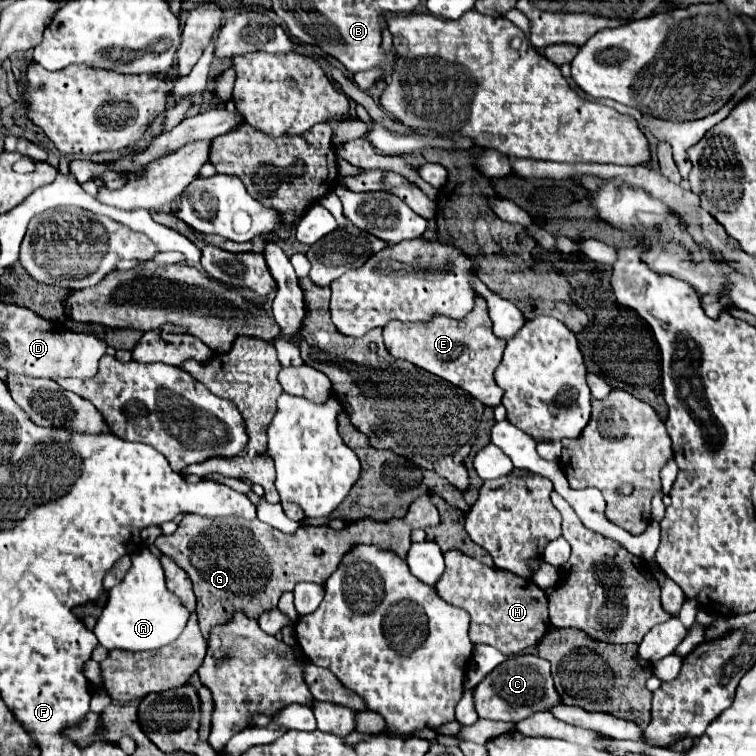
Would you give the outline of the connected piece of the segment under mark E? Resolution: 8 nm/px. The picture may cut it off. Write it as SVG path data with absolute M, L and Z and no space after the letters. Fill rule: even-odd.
M483 298L475 300L475 310L467 314L463 320L451 318L433 318L431 322L389 322L383 326L383 342L385 348L393 358L407 360L417 368L423 368L453 386L459 386L475 400L483 402L485 406L499 406L503 398L503 390L499 390L497 382L493 380L493 372L497 370L505 342L499 342L491 330L491 320L487 314L487 304Z

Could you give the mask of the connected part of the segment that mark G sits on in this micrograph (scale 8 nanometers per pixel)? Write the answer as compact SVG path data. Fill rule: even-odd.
M423 494L411 504L405 518L387 520L387 522L371 522L367 518L367 522L353 522L345 530L333 530L329 526L305 526L305 528L299 528L295 534L283 534L283 532L275 530L273 526L269 526L261 520L245 520L245 518L237 518L237 516L231 516L231 518L203 518L199 514L187 514L183 518L183 522L179 524L177 532L169 534L169 536L161 534L155 540L155 546L161 550L161 554L171 556L191 578L193 590L195 590L195 596L197 596L195 614L197 614L197 620L199 620L199 628L201 628L201 632L207 640L207 634L209 634L211 626L223 624L225 618L235 610L241 610L247 616L255 618L255 614L261 614L269 608L275 608L281 594L287 592L287 590L293 590L295 584L299 584L299 582L315 582L315 584L323 586L325 580L337 570L343 554L347 550L351 550L351 546L355 546L359 542L375 544L379 548L393 550L395 554L399 554L399 558L405 558L407 550L411 546L411 540L409 540L411 530L413 528L437 526L437 524L439 524L439 512L431 504L429 496Z

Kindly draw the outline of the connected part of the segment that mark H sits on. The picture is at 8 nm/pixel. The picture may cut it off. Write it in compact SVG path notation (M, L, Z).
M459 550L445 552L445 572L435 590L447 604L469 612L469 636L473 644L489 644L503 654L517 654L539 642L547 632L547 594L533 580L489 568Z

